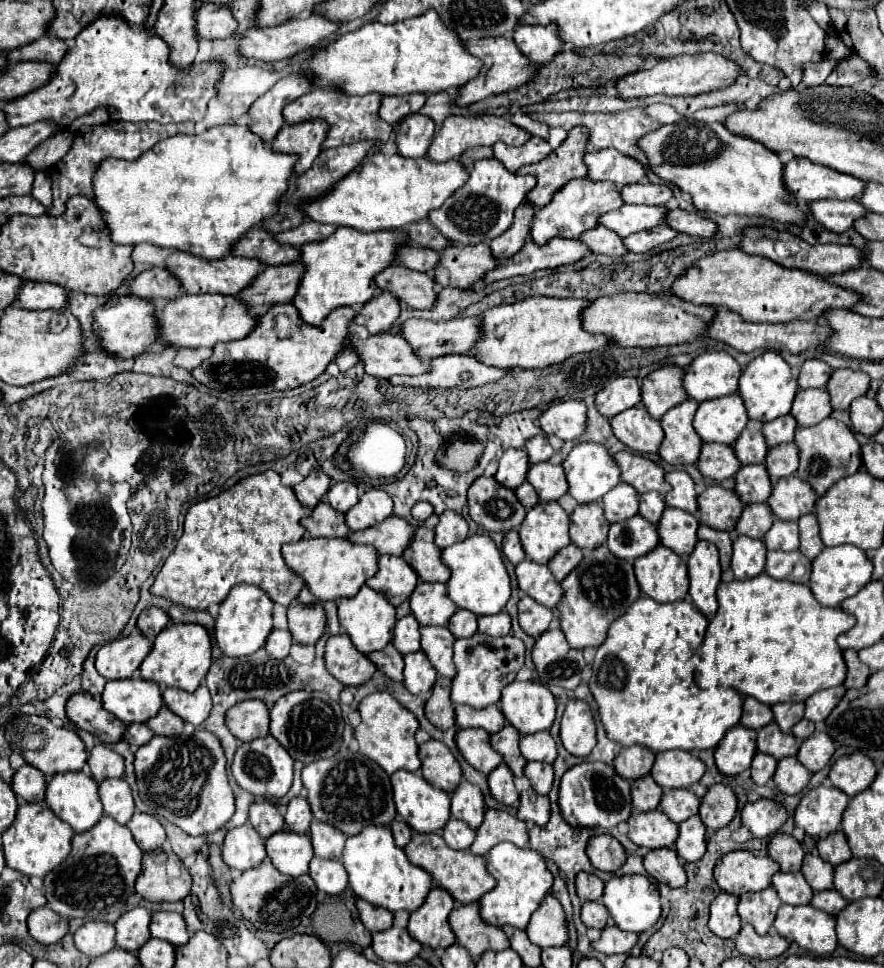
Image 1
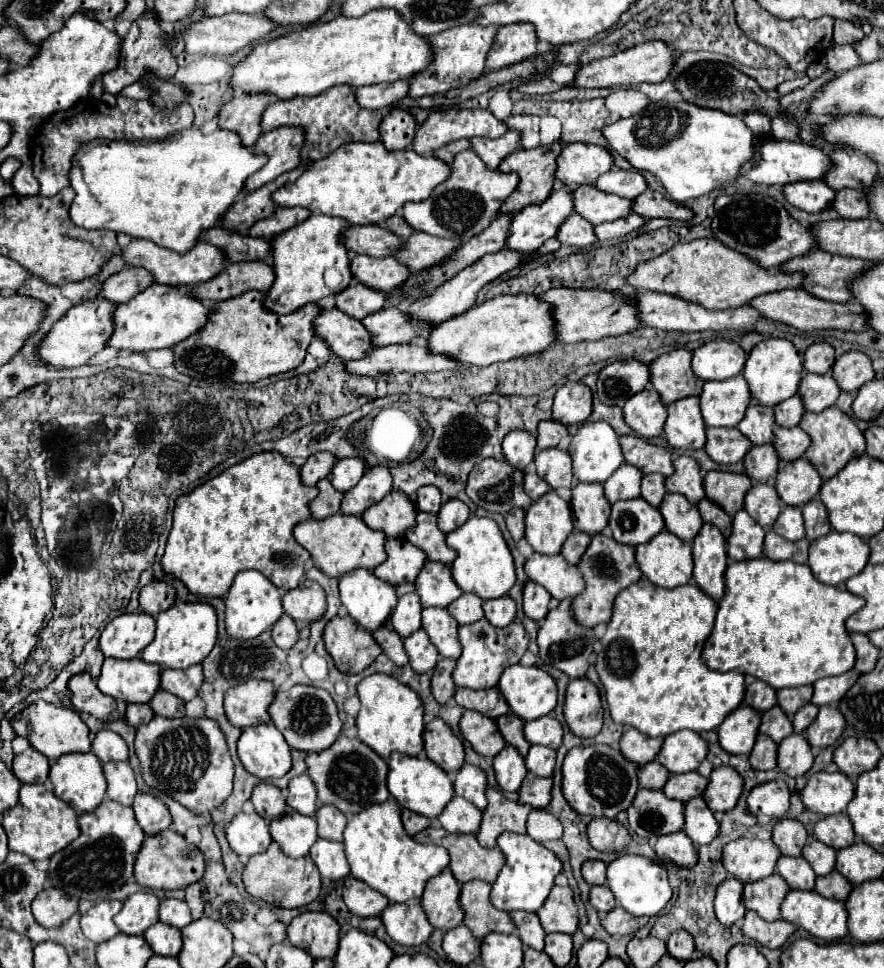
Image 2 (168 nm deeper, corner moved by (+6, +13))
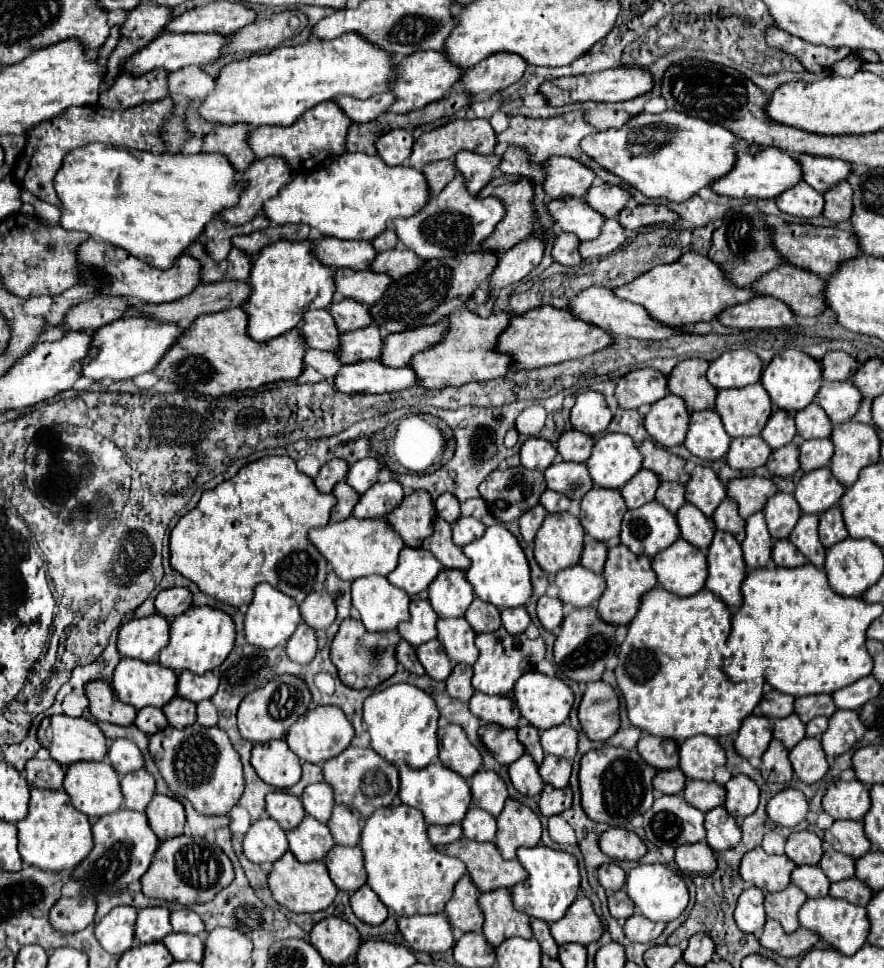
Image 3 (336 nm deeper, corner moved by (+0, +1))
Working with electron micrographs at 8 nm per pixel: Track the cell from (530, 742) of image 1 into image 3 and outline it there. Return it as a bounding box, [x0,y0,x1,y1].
[541,724,577,760]

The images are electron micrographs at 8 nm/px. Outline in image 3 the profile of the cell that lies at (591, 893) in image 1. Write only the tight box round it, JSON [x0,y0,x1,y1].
[599,862,625,892]

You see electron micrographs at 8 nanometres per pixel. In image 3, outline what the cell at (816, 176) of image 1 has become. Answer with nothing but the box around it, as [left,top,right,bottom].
[711,147,803,198]

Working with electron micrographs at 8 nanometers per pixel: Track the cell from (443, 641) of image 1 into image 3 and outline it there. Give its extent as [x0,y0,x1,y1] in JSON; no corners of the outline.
[437,618,477,664]

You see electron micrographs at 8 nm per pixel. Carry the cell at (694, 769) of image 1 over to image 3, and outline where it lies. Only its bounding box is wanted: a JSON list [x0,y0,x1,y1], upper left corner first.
[679,736,725,780]

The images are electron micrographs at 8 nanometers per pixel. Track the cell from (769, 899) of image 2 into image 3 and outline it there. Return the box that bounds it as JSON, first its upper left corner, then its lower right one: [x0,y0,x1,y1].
[763,884,807,934]

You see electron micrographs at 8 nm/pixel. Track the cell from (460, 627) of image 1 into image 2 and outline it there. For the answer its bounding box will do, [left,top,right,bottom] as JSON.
[447,594,483,624]

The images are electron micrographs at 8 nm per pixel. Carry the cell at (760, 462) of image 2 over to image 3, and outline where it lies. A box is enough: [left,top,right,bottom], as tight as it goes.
[765,442,799,478]

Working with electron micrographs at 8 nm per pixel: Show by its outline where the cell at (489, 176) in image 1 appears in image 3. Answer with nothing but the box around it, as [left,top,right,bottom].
[393,174,505,260]

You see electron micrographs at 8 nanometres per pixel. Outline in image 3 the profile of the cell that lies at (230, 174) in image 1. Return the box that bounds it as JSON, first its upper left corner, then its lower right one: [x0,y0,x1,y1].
[55,144,243,268]

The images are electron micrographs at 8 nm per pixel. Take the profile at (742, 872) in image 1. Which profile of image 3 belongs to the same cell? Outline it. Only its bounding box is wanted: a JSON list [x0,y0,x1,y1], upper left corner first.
[741,848,797,892]

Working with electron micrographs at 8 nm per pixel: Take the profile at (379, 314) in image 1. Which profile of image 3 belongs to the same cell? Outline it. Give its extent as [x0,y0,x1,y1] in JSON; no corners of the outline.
[329,298,375,332]

